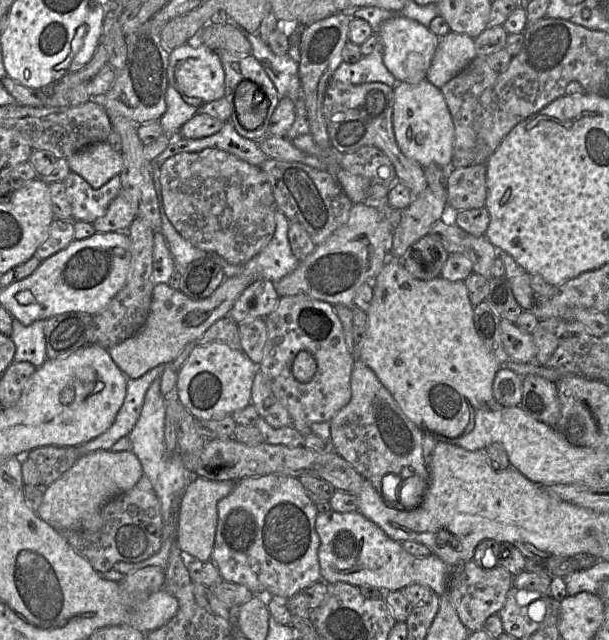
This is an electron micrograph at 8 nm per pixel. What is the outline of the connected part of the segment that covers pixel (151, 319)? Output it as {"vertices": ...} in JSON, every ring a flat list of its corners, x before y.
{"vertices":[[252,275,225,278,209,297,201,300,192,300,166,283,154,285,144,326,136,335,108,349,109,355,128,379,137,379,160,364,170,364,187,344,199,339,216,321,228,316,242,292,255,281]]}

